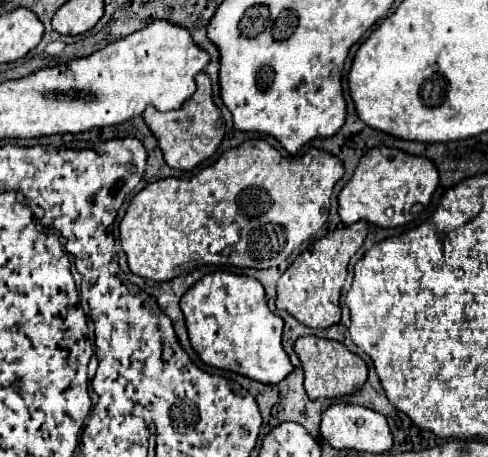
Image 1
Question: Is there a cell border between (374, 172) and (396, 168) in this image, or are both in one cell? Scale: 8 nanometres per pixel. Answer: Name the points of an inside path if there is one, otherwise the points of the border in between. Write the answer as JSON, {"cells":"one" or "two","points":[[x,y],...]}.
{"cells":"one","points":[[385,167]]}

